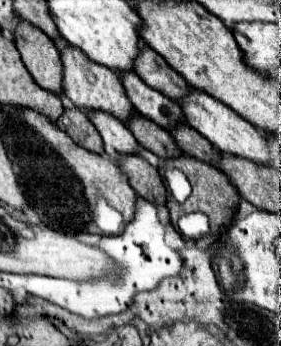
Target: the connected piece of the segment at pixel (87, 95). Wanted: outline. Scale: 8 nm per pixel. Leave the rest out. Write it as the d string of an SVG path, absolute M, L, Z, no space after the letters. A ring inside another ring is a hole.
M65 43L61 49L61 61L63 61L63 93L79 109L101 109L111 115L117 115L121 121L127 121L135 113L133 105L125 97L125 89L119 81L119 75L113 69L99 65L95 61L89 61L89 57L85 53L81 53L79 47L73 47L69 43ZM85 69L93 71L93 77L87 77Z

